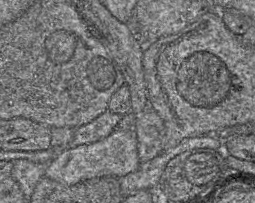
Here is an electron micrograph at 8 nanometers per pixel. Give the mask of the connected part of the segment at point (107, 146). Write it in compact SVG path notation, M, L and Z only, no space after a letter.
M134 129L115 130L108 137L90 144L67 148L59 153L46 167L44 176L67 185L77 184L94 178L124 177L140 167Z

